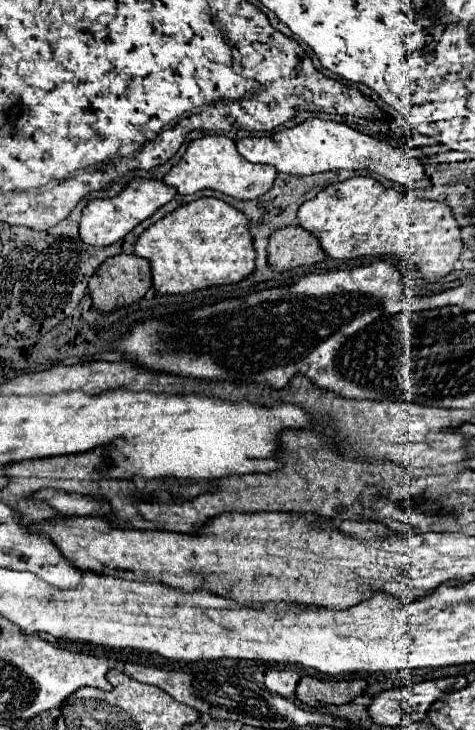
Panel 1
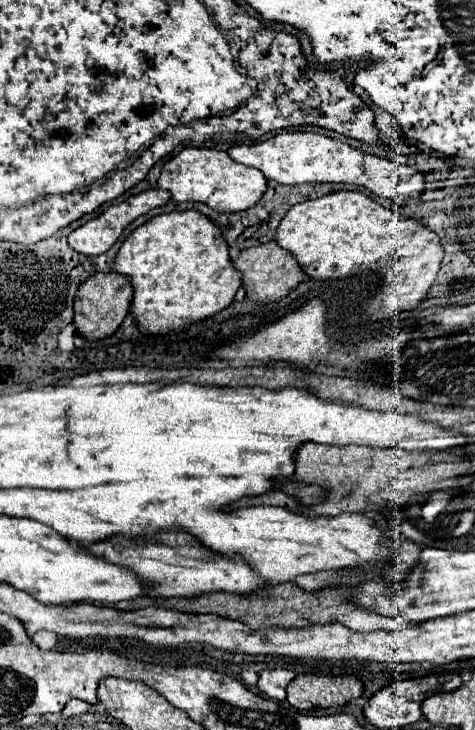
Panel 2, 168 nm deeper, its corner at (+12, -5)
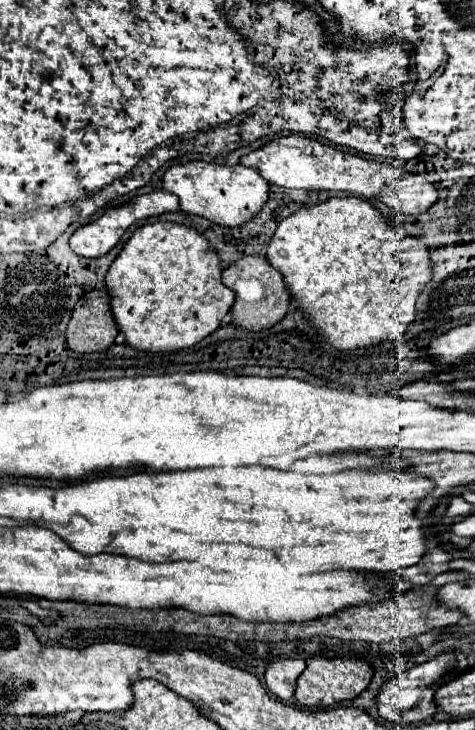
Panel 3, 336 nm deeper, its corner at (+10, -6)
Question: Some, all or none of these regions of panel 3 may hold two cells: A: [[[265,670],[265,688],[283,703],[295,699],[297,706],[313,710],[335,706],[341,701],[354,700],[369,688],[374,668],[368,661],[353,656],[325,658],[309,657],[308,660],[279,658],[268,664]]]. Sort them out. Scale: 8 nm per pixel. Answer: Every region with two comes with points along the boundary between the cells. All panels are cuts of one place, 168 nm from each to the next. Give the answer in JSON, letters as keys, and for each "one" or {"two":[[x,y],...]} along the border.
{"A":{"two":[[305,660],[305,666],[296,679],[294,698]]}}

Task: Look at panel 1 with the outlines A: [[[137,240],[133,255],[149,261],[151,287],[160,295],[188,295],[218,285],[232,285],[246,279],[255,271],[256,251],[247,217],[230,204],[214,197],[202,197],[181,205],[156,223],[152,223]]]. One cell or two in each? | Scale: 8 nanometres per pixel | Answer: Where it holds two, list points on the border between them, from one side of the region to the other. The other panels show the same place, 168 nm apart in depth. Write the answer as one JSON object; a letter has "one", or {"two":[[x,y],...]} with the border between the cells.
{"A":"one"}

